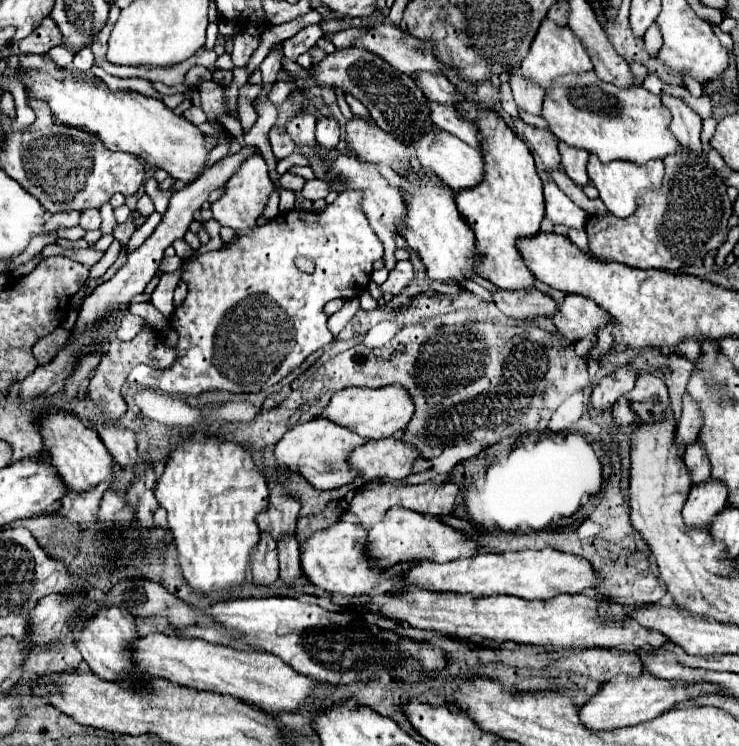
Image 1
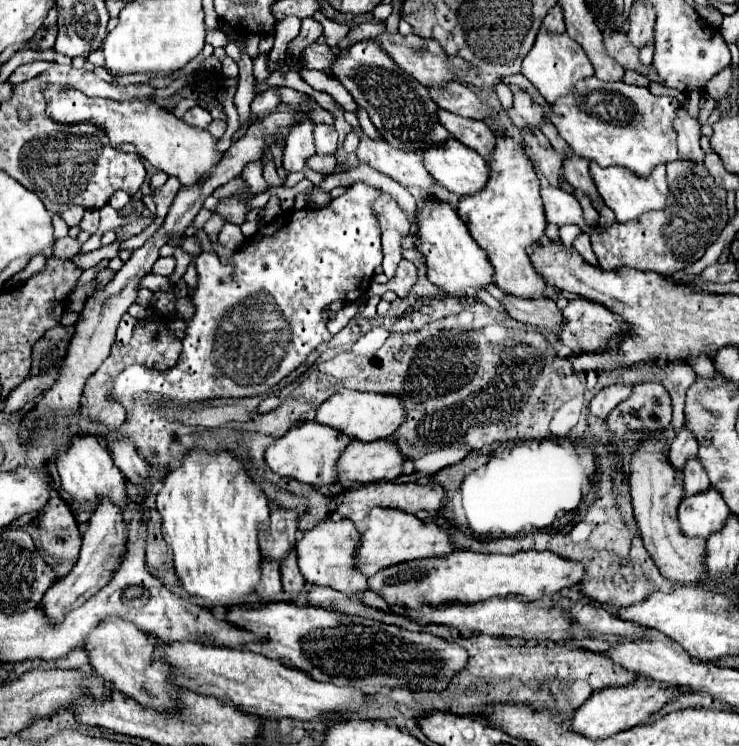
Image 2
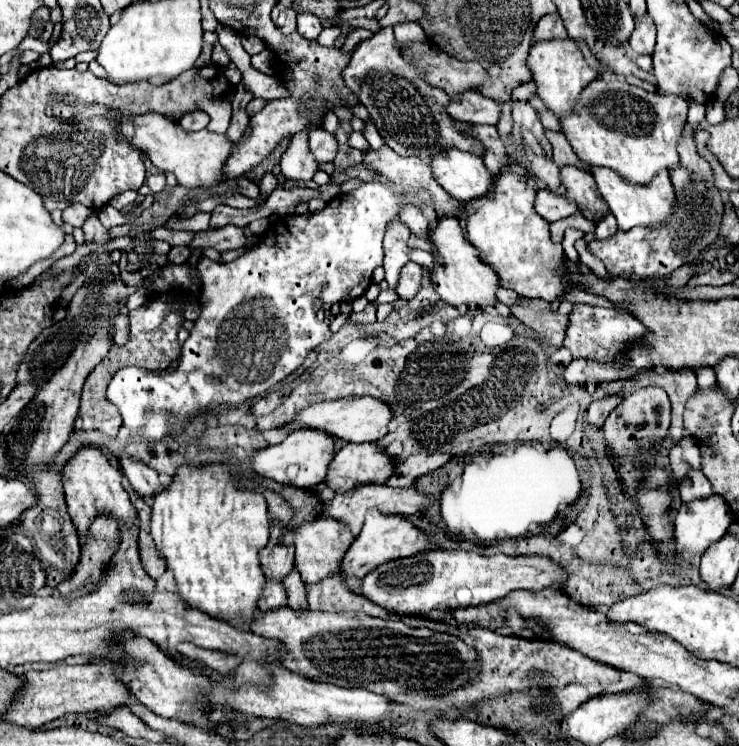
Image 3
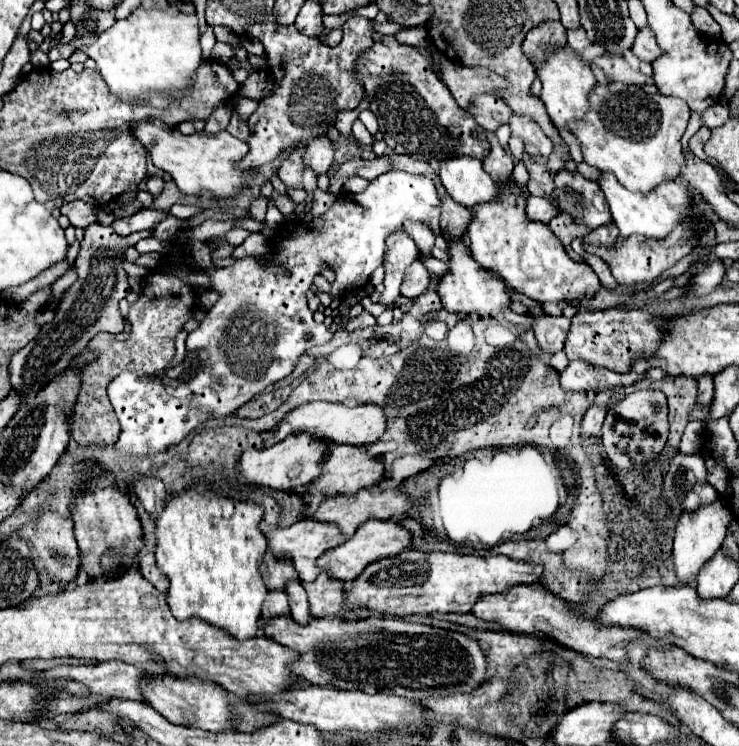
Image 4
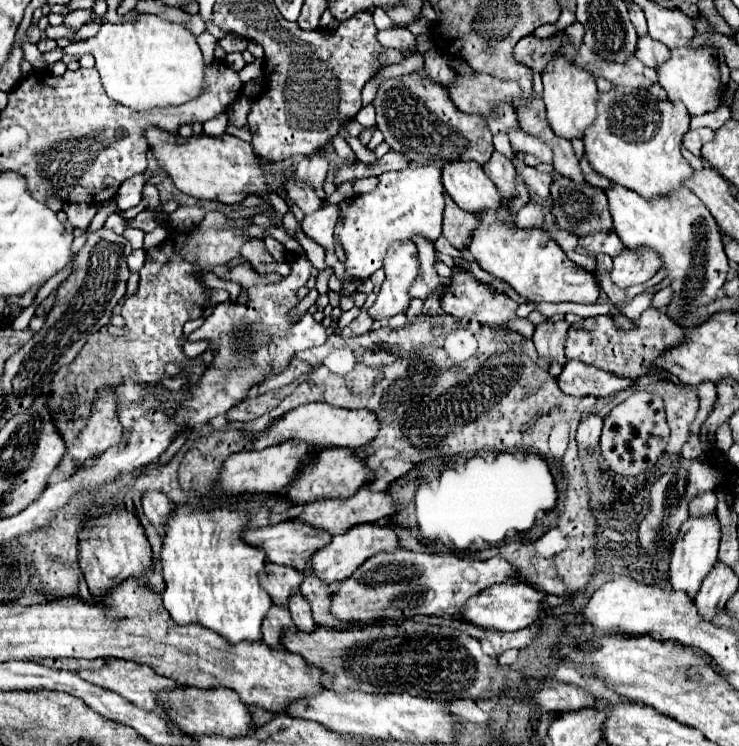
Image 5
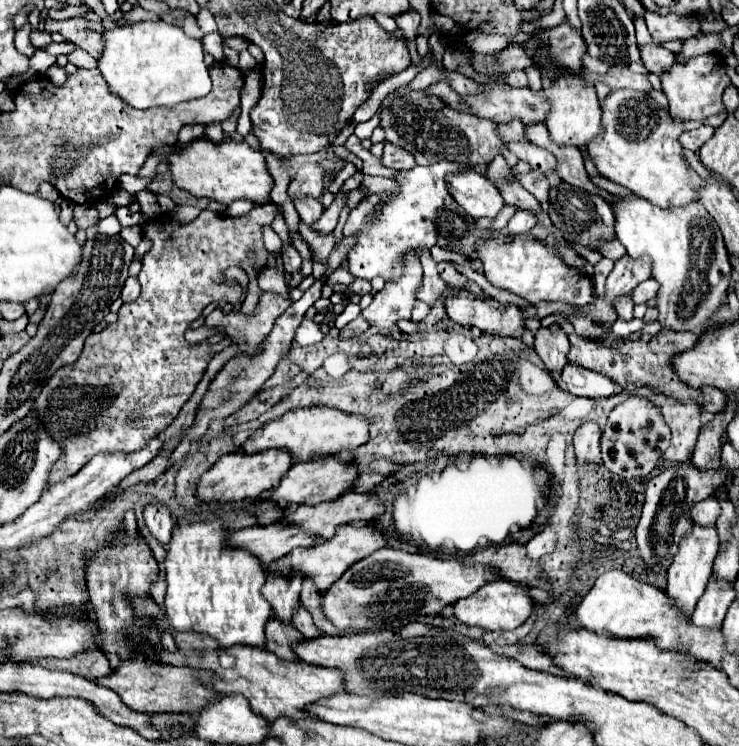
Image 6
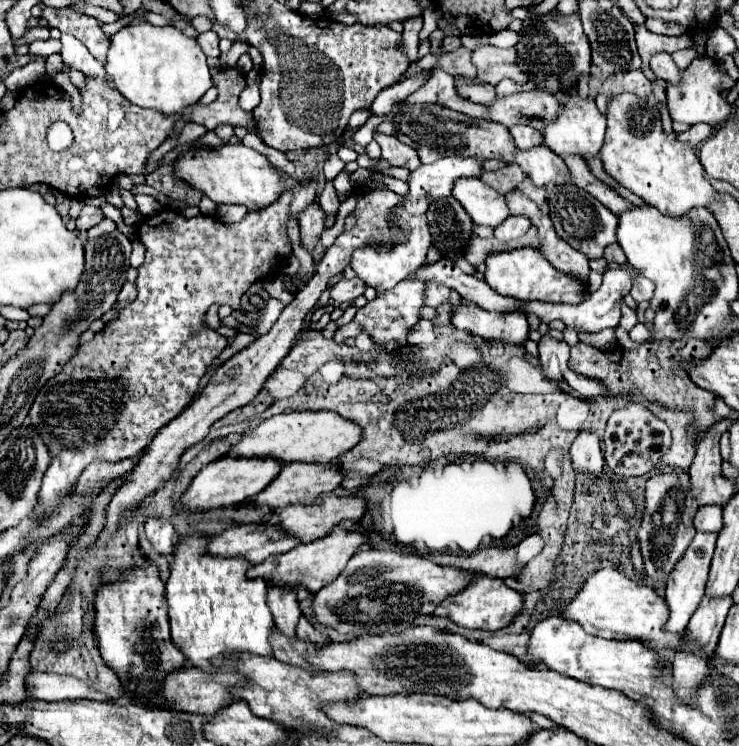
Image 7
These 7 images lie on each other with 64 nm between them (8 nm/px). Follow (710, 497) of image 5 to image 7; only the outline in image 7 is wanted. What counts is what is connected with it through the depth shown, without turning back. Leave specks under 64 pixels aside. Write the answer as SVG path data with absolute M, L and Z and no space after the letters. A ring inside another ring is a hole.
M708 506L708 508L698 508L694 516L694 526L700 532L720 532L722 530L722 508Z

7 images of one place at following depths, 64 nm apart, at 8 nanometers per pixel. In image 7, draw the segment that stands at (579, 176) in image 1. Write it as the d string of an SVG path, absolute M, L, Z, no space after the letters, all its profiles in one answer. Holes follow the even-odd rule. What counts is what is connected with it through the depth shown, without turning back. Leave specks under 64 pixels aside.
M574 184L554 186L548 196L548 204L550 204L550 218L554 222L558 236L564 238L578 252L586 254L588 258L600 258L604 248L612 242L616 242L618 218L612 212L608 212L608 208L604 208L604 204L600 204L594 196L590 196L582 188L576 188Z

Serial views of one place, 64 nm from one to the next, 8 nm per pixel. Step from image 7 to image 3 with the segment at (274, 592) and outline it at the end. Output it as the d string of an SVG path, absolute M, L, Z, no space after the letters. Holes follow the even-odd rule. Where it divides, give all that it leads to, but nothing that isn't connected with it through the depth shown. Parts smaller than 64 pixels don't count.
M274 522L270 540L264 550L260 550L260 562L264 576L270 580L284 580L284 576L292 570L294 566L294 552L286 544L280 544L280 536L288 532L286 526Z

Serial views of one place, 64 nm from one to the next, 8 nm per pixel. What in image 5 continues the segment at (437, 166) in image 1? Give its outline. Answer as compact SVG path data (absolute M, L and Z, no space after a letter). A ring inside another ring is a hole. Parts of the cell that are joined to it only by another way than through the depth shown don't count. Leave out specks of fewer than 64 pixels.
M476 162L446 164L442 184L448 196L466 212L480 214L488 208L498 208L502 204L498 188Z

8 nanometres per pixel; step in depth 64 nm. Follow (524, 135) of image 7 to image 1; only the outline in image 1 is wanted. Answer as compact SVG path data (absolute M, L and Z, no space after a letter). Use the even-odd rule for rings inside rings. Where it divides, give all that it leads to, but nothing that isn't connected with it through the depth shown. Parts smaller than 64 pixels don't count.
M422 72L420 76L412 76L412 78L416 78L416 84L420 84L420 90L428 100L436 100L446 106L456 106L458 100L464 98L464 94L454 84L450 84L444 74Z

